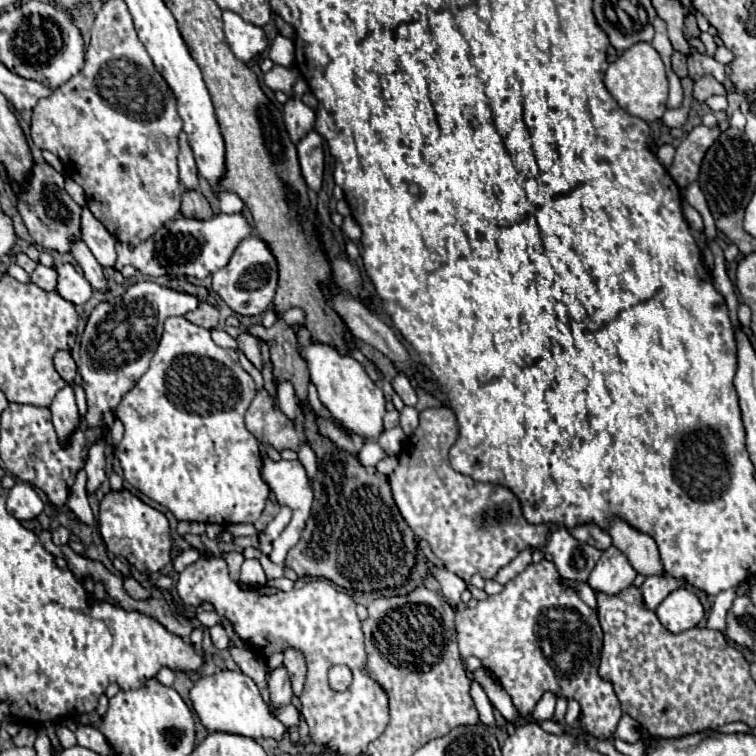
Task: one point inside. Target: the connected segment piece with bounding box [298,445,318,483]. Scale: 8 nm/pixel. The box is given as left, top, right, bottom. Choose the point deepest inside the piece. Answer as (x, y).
(307, 457)

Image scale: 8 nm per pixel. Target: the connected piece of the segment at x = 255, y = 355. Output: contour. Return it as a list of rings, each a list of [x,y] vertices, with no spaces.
[[[240,333],[238,335],[238,349],[248,357],[248,361],[256,367],[256,369],[260,369],[262,371],[262,367],[264,367],[264,363],[262,363],[262,349],[260,349],[260,339],[256,339],[254,335],[250,335],[250,333]]]

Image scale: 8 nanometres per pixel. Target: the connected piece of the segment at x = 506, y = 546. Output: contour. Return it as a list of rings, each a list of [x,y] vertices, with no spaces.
[[[434,407],[424,409],[420,413],[420,425],[414,435],[406,441],[402,453],[398,455],[398,467],[388,477],[392,497],[396,501],[398,511],[410,525],[410,529],[426,539],[432,547],[432,553],[444,563],[444,567],[464,581],[468,581],[474,573],[482,579],[494,579],[496,571],[506,567],[522,549],[526,547],[544,547],[548,537],[548,525],[532,525],[522,515],[522,505],[518,497],[500,483],[482,483],[474,481],[468,475],[462,475],[450,467],[448,451],[458,439],[458,423],[456,415],[450,407]]]

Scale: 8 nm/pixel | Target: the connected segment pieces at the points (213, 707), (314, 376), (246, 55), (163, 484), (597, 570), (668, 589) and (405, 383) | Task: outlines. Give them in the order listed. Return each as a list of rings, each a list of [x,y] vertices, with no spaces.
[[[216,671],[214,675],[200,677],[196,685],[190,689],[190,699],[194,711],[198,713],[202,725],[208,731],[226,731],[250,739],[260,737],[280,739],[282,735],[286,735],[286,727],[270,713],[256,683],[240,671]]]
[[[294,325],[294,329],[296,329],[296,337],[298,337],[300,355],[308,363],[310,379],[318,387],[320,401],[330,411],[330,415],[336,417],[344,427],[348,427],[350,431],[354,431],[366,439],[378,437],[382,433],[382,417],[386,413],[384,395],[382,395],[380,387],[370,379],[364,365],[358,363],[356,359],[352,359],[350,355],[338,353],[330,345],[316,343],[304,325]]]
[[[224,11],[224,35],[240,61],[250,61],[261,54],[266,47],[266,35],[261,27],[244,21],[232,11]]]
[[[168,317],[164,323],[164,335],[160,339],[160,345],[150,361],[150,369],[136,381],[136,385],[122,397],[122,403],[116,409],[116,417],[124,423],[124,437],[116,447],[116,457],[122,465],[124,479],[138,489],[140,493],[148,495],[152,501],[160,503],[162,507],[170,509],[178,521],[202,521],[202,523],[218,523],[222,527],[234,525],[234,523],[256,523],[258,517],[264,511],[264,505],[270,495],[268,483],[262,479],[262,455],[260,445],[256,437],[244,427],[244,413],[250,407],[252,399],[256,395],[256,385],[252,377],[242,369],[238,351],[236,349],[222,349],[210,339],[210,331],[198,325],[192,325],[184,317]]]
[[[608,547],[590,573],[588,585],[596,591],[604,591],[606,595],[616,595],[622,589],[630,587],[636,575],[638,573],[634,571],[634,567],[630,567],[626,555],[622,555],[622,551],[618,551],[616,547]]]
[[[662,573],[662,575],[650,575],[646,577],[644,585],[642,585],[642,597],[644,597],[644,605],[648,609],[656,609],[662,599],[666,595],[670,595],[672,591],[684,587],[686,581],[684,579],[678,579],[674,575],[668,575],[668,573]]]
[[[398,374],[393,382],[393,388],[401,397],[403,403],[407,406],[415,406],[417,403],[417,395],[410,381],[405,375]]]

